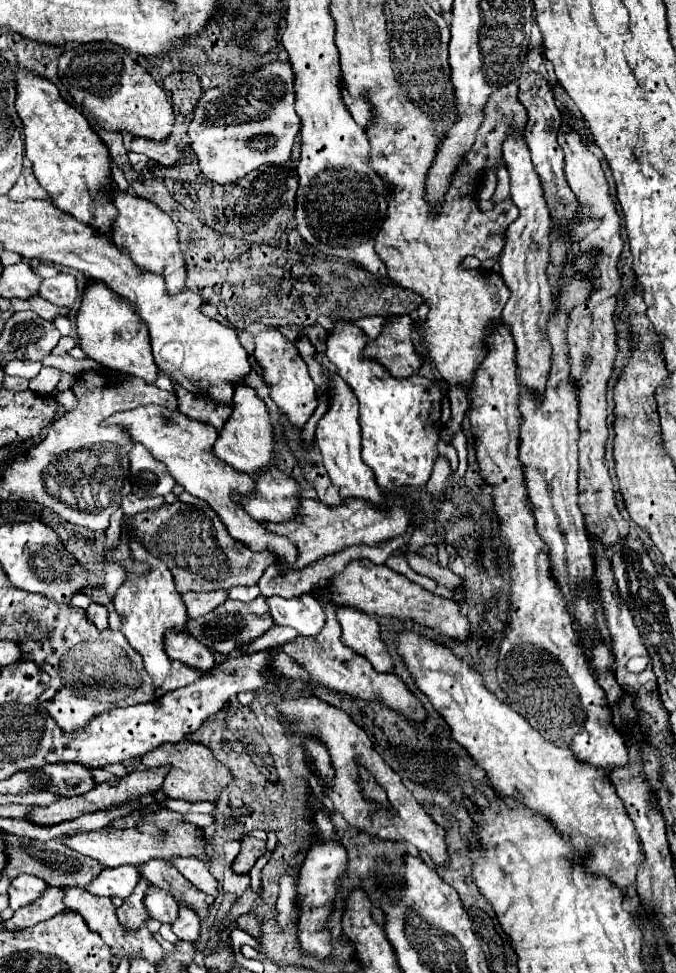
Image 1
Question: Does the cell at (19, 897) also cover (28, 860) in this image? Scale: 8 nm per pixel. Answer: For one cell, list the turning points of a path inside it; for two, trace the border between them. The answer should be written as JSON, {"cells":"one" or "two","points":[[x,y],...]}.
{"cells":"two","points":[[12,880],[21,874],[35,875],[37,878],[43,879],[49,886]]}

